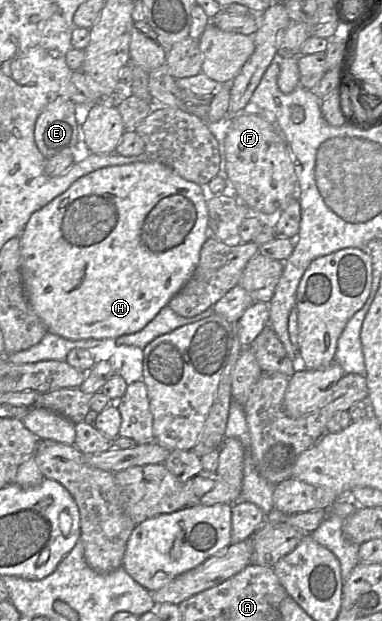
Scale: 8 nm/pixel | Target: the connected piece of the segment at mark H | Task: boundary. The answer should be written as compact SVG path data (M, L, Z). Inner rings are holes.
M136 162L108 166L76 180L64 193L34 212L20 235L20 270L27 299L47 328L68 340L116 339L142 330L159 311L191 279L199 263L200 251L210 236L206 188L187 181L165 165L155 162Z

